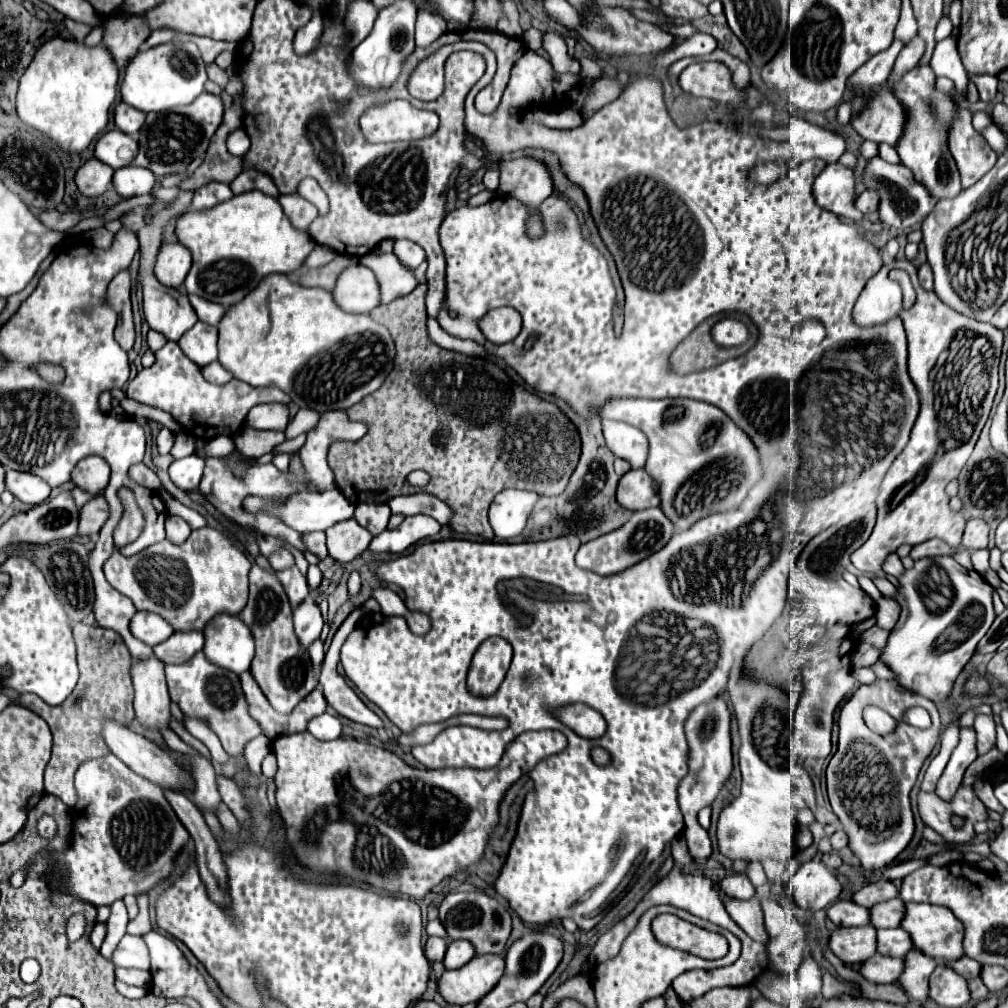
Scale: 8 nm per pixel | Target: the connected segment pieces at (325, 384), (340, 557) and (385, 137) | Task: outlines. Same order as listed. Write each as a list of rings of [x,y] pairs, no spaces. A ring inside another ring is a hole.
[[[268,275],[248,297],[244,297],[244,301],[232,305],[220,321],[218,333],[218,361],[236,379],[252,387],[278,387],[288,393],[300,409],[314,409],[318,413],[334,409],[346,411],[348,407],[360,403],[364,397],[380,389],[388,373],[394,369],[396,345],[384,325],[376,323],[370,315],[354,315],[342,311],[330,291],[302,287],[298,283],[292,283],[286,275]],[[360,339],[362,347],[358,349],[354,343],[358,345]],[[342,341],[348,341],[348,347],[332,353],[330,349],[338,347]]]
[[[354,519],[330,527],[326,531],[326,537],[328,537],[328,553],[340,563],[348,563],[354,557],[358,557],[364,549],[368,549],[372,541],[372,535],[368,535],[366,529]]]
[[[392,101],[384,107],[366,111],[360,117],[360,129],[368,143],[416,141],[436,133],[438,115],[432,111],[416,109],[408,101]]]

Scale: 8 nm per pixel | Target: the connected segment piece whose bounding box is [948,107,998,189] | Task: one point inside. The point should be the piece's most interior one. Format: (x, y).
(974, 157)

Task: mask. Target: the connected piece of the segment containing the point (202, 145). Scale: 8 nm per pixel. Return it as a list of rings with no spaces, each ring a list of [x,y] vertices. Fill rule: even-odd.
[[[206,91],[186,107],[176,107],[164,113],[148,113],[146,123],[138,133],[140,151],[134,159],[134,165],[150,169],[156,177],[164,177],[170,173],[186,173],[186,167],[206,153],[210,137],[222,123],[222,117],[224,117],[222,99]]]

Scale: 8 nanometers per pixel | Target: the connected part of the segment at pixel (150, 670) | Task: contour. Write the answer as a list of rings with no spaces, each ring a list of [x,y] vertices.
[[[156,655],[144,661],[134,661],[130,667],[130,675],[136,689],[136,717],[150,729],[160,729],[168,725],[170,695],[166,687],[164,663]]]

